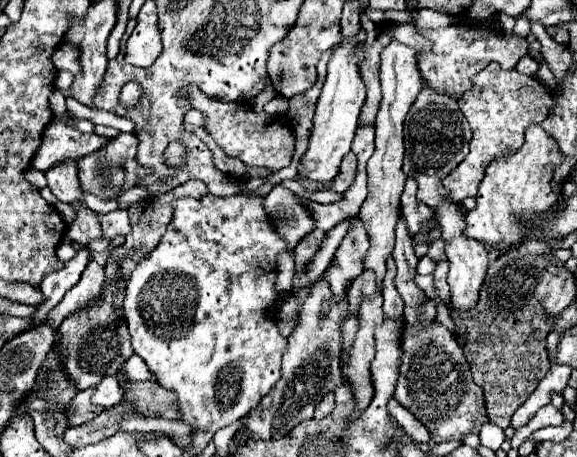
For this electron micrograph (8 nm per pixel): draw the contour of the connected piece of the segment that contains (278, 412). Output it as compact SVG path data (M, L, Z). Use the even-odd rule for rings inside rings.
M319 279L305 303L301 305L299 323L289 335L287 349L283 353L283 375L275 383L275 387L263 397L259 407L249 413L245 423L247 429L253 431L253 439L279 439L287 435L295 425L313 417L315 405L323 399L323 395L335 391L343 383L341 375L341 353L343 353L343 333L341 321L349 313L347 297L333 301L333 291L327 279ZM323 303L331 303L329 311L323 311Z

